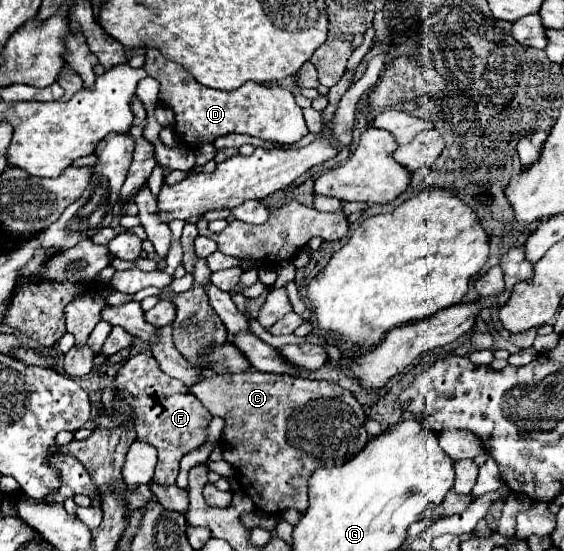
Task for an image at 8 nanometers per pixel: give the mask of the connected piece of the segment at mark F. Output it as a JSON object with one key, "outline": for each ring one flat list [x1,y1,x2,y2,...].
{"outline":[[146,352,126,360,120,366,112,384,116,386,118,398,124,398,126,402,132,400,130,422,134,420,136,438,152,444,158,450,158,464,152,482,162,486,174,484,182,456,198,450,206,442,212,414,208,414,204,406,200,406,198,398,192,398,192,394,186,392,182,382,164,374,160,366,156,366,156,358,148,356]]}

